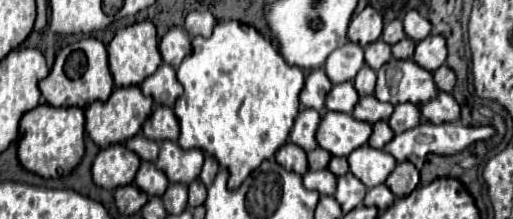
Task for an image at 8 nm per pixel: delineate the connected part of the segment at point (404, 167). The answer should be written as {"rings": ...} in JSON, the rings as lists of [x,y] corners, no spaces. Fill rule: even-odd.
{"rings":[[[400,162],[394,172],[386,178],[386,186],[392,190],[394,196],[402,198],[408,196],[418,186],[420,174],[412,162]]]}

